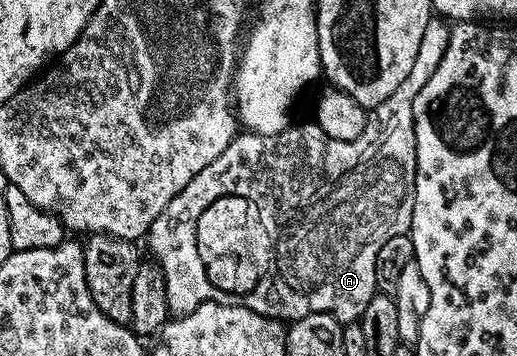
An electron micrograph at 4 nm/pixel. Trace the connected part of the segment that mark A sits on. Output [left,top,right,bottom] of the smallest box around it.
[234,16,451,324]

